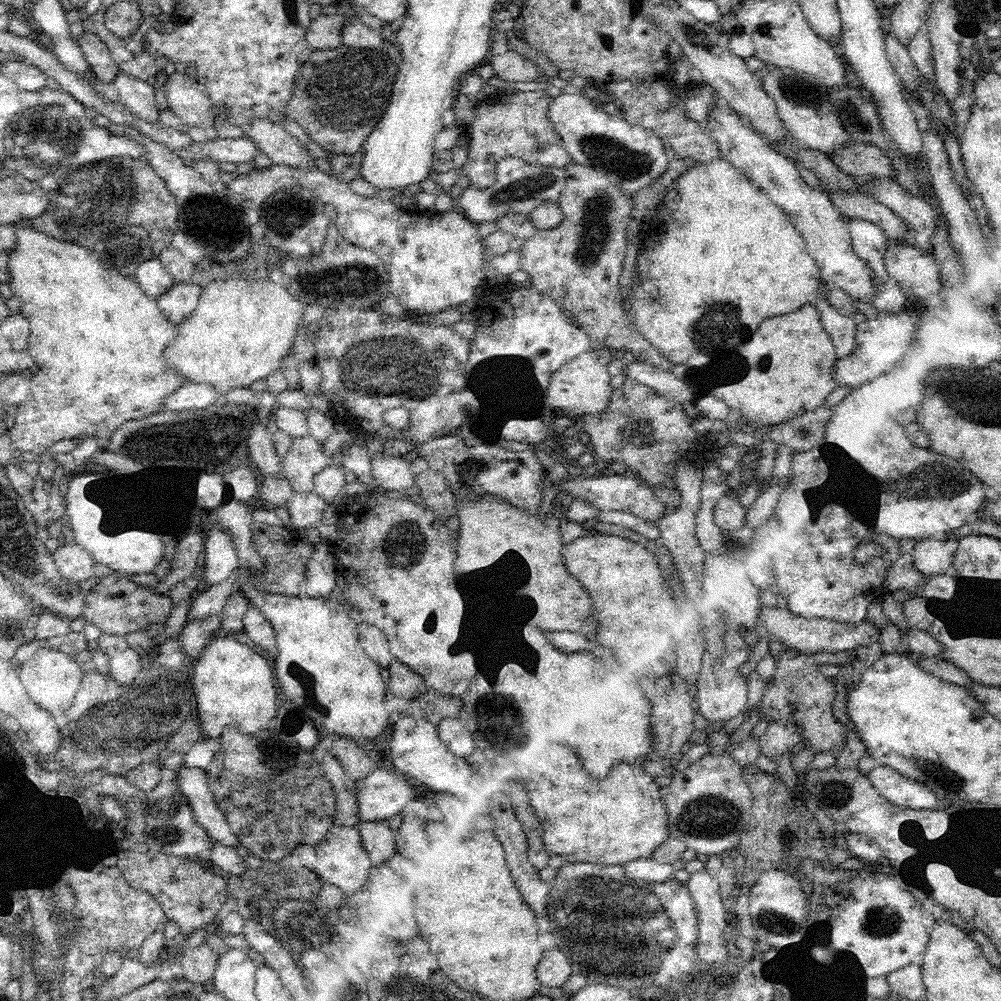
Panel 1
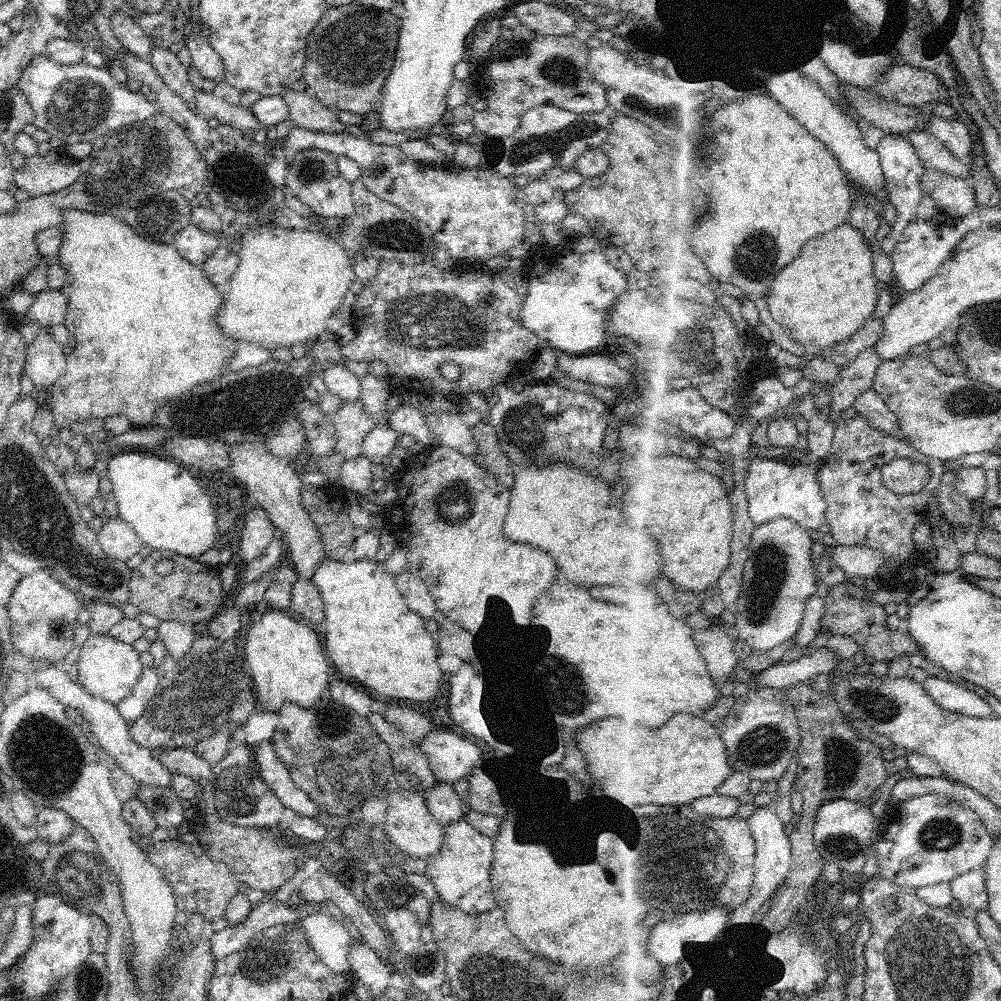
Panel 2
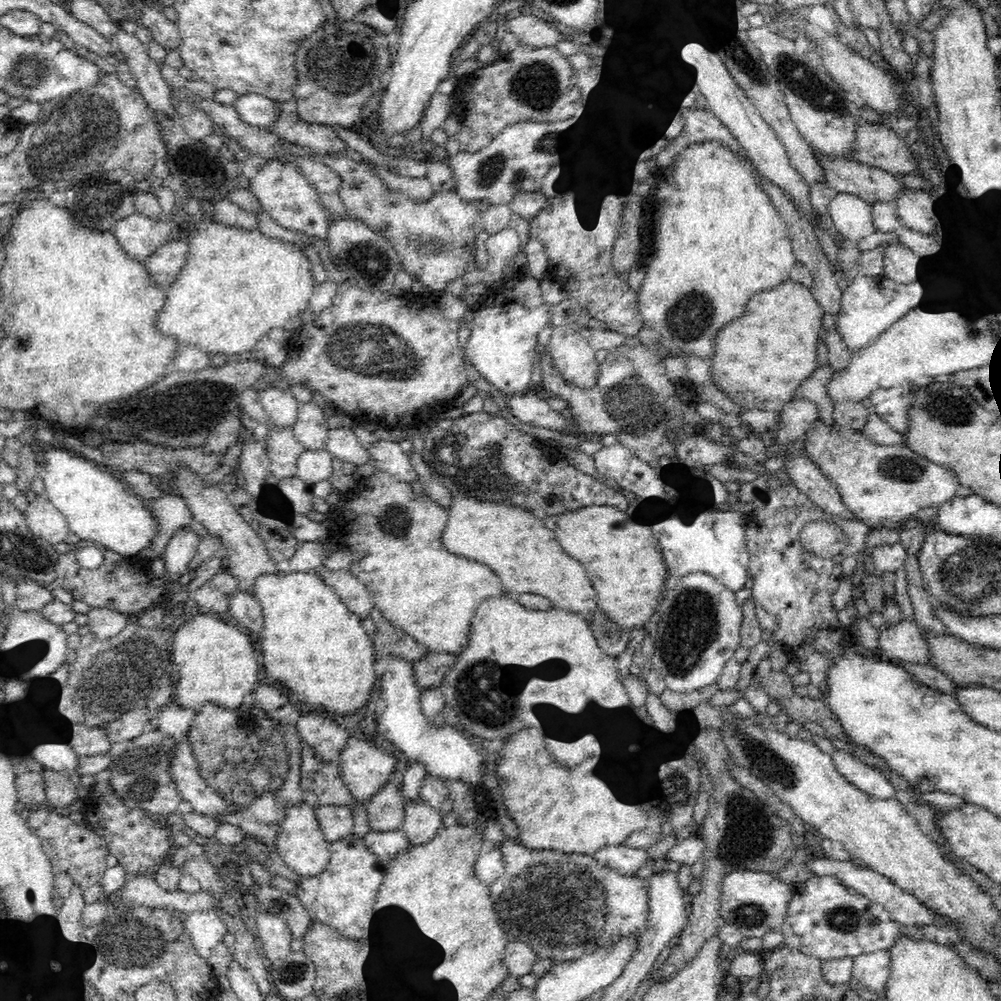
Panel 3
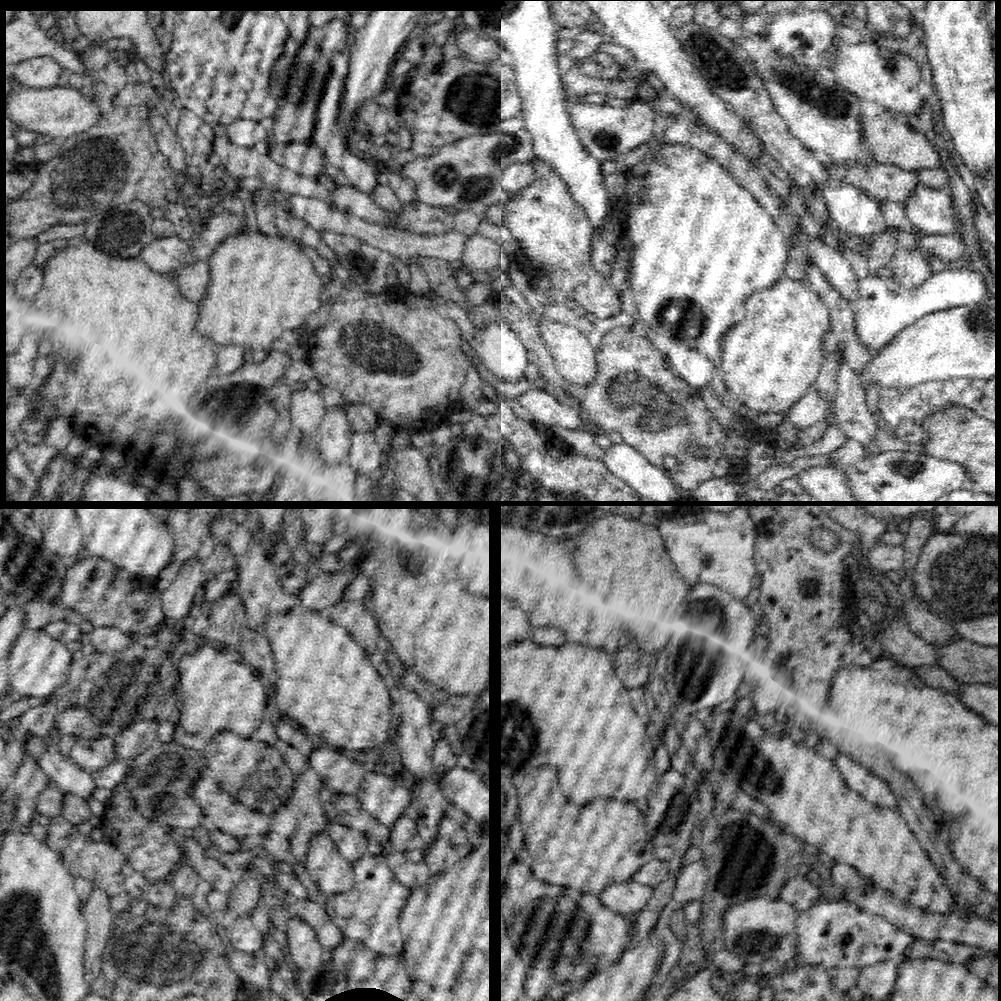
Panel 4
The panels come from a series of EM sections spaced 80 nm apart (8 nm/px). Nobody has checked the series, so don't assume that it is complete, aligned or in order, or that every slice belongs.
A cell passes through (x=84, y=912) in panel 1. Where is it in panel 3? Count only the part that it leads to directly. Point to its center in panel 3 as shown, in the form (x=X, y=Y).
(x=76, y=850)

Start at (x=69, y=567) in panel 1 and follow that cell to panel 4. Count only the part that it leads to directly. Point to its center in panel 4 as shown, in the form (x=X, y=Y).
(x=61, y=529)

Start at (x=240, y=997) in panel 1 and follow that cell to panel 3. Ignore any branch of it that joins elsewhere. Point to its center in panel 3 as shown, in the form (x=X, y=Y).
(x=206, y=929)

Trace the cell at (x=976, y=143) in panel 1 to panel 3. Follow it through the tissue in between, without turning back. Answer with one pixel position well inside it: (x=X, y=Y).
(x=971, y=124)

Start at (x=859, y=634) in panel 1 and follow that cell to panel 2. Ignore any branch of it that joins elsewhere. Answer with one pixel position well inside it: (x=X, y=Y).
(x=856, y=562)

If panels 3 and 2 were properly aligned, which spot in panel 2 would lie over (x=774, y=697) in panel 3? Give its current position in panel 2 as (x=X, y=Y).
(x=865, y=634)

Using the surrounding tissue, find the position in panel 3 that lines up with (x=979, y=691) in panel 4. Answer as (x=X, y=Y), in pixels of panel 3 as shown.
(x=991, y=700)

